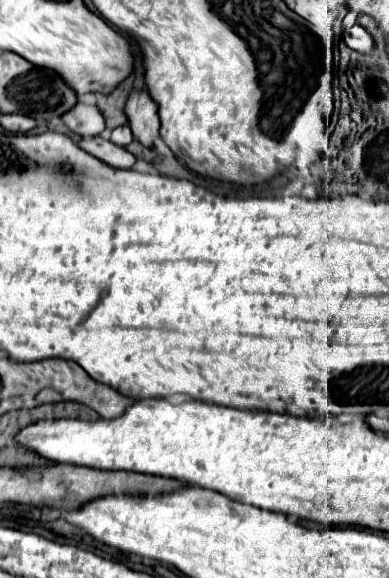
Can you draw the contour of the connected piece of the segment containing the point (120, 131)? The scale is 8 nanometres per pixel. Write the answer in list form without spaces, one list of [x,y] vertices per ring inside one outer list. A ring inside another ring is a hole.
[[[119,126],[119,128],[115,128],[113,134],[111,134],[111,142],[117,144],[117,146],[127,146],[127,144],[131,144],[131,142],[133,142],[133,132],[131,132],[131,128],[129,128],[129,126]]]

